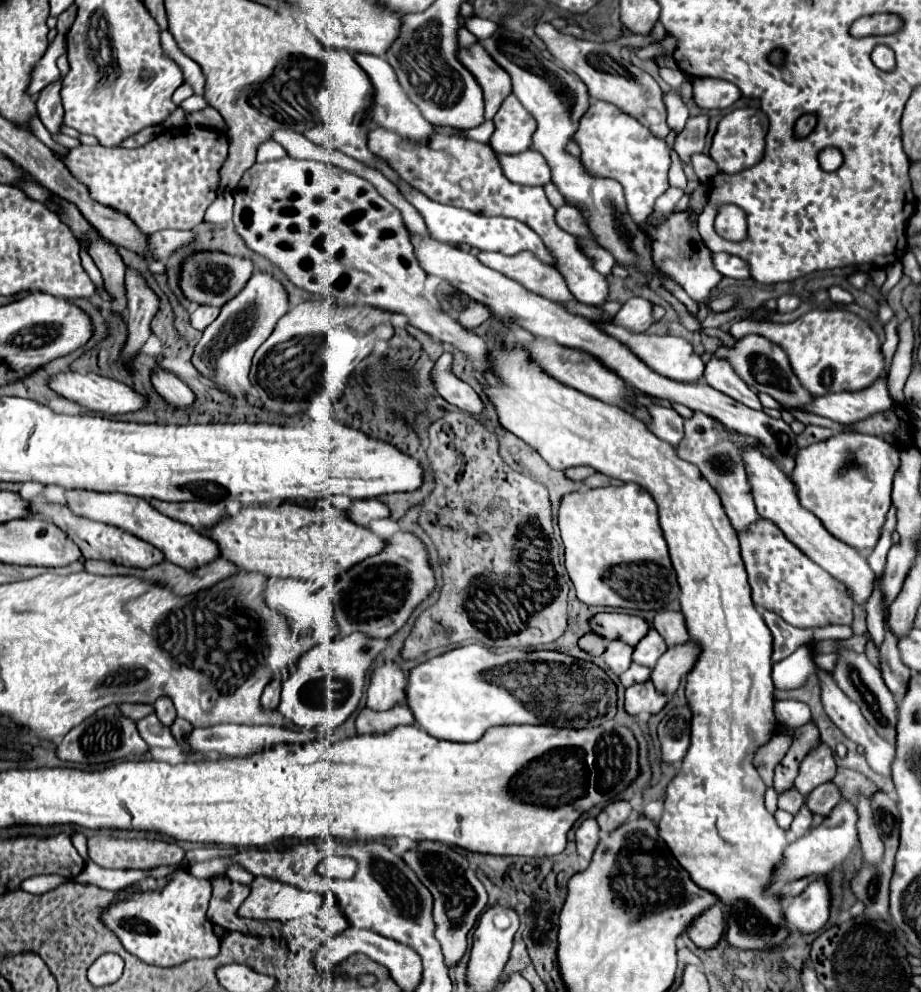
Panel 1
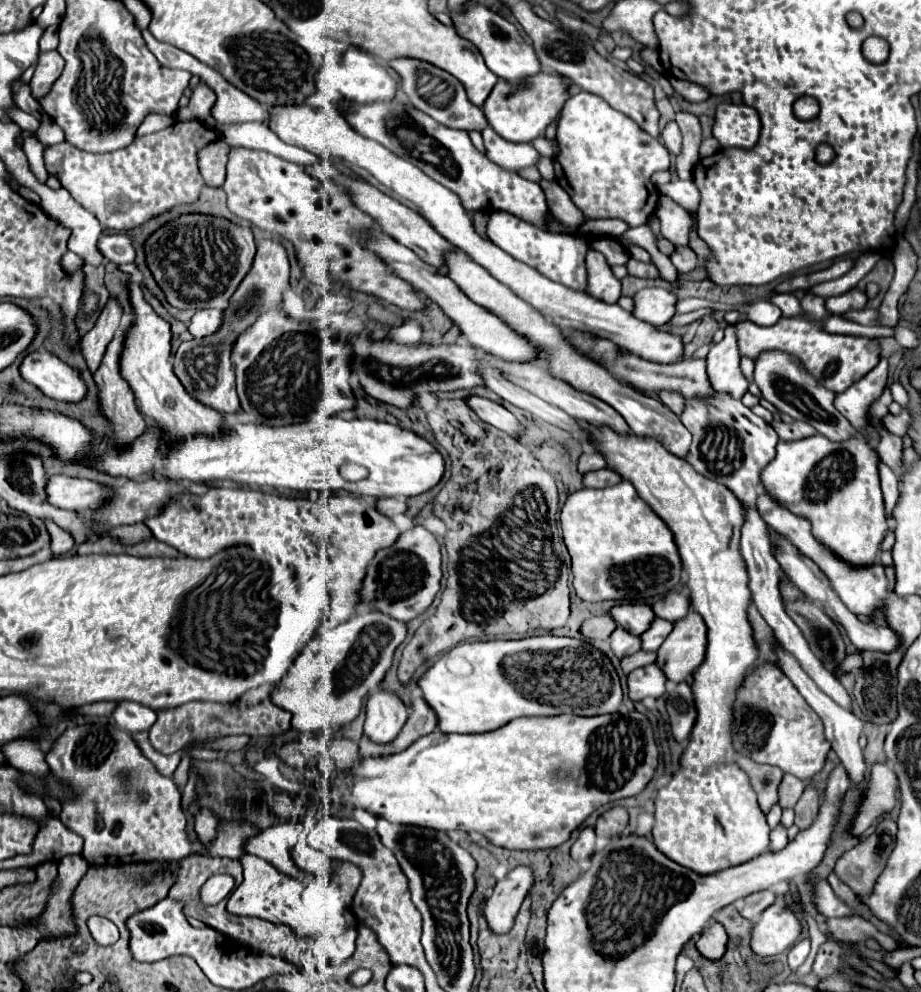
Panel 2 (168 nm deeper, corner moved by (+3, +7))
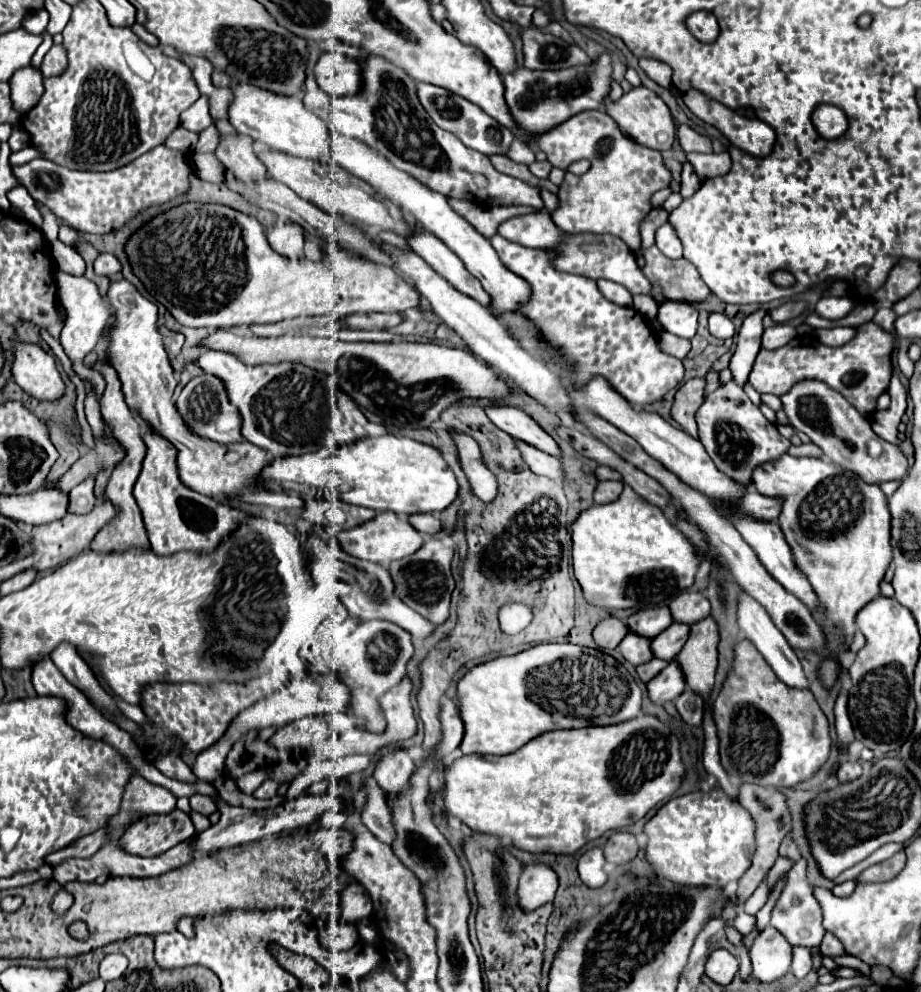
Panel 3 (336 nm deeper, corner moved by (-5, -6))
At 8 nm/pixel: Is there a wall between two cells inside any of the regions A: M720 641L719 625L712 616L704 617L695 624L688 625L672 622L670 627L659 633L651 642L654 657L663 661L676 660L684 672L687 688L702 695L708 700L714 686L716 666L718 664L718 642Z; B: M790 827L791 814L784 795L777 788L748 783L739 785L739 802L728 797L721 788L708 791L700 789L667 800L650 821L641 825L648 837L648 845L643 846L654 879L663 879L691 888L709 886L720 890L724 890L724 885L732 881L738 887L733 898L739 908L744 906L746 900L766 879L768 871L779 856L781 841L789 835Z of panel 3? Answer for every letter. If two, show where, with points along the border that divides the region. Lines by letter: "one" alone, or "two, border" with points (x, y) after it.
A: two, border (691, 626), (687, 639), (674, 657), (675, 659)
B: two, border (739, 802), (754, 823), (753, 837), (755, 846), (749, 867), (735, 884)

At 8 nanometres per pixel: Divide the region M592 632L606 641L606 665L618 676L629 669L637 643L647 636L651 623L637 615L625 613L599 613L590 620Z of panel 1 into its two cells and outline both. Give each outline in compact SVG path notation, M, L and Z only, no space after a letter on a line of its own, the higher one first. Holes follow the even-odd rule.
M600 612L591 618L590 628L592 632L603 636L605 641L620 639L637 646L637 643L649 633L651 623L637 615Z
M620 639L606 641L604 656L606 665L618 676L629 669L632 663L635 646L625 643Z

